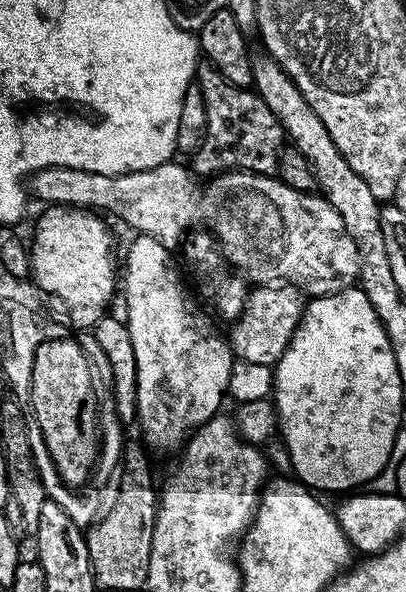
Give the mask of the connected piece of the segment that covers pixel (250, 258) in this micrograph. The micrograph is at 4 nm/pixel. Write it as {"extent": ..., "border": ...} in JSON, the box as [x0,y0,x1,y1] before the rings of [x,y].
{"extent":[29,162,359,297],"border":[[[168,162],[156,168],[126,172],[120,176],[97,174],[89,170],[73,170],[69,166],[49,166],[48,168],[42,168],[41,170],[31,173],[29,177],[29,192],[34,199],[36,196],[36,198],[43,203],[43,206],[64,204],[66,208],[90,208],[99,214],[106,213],[108,217],[116,216],[117,219],[124,220],[129,227],[136,228],[134,230],[136,233],[144,236],[152,236],[153,239],[160,240],[168,250],[178,249],[181,241],[188,233],[202,226],[206,231],[210,232],[212,236],[217,238],[217,243],[223,255],[226,256],[228,264],[230,264],[244,280],[255,286],[262,286],[264,284],[289,284],[289,278],[291,278],[291,284],[296,284],[296,286],[301,288],[301,282],[303,282],[304,293],[312,294],[316,297],[328,296],[331,292],[340,292],[341,290],[352,287],[352,285],[358,281],[359,255],[357,254],[357,246],[353,242],[353,238],[349,238],[349,234],[345,230],[345,222],[341,222],[341,214],[337,214],[337,210],[333,210],[333,206],[328,200],[324,200],[322,195],[316,194],[315,192],[293,190],[293,186],[283,183],[282,180],[271,174],[244,172],[242,170],[220,172],[210,177],[210,179],[204,183],[207,185],[205,185],[203,189],[199,189],[200,181],[197,179],[194,171],[192,171],[190,167],[182,168],[181,165],[175,163],[176,162]]]}

